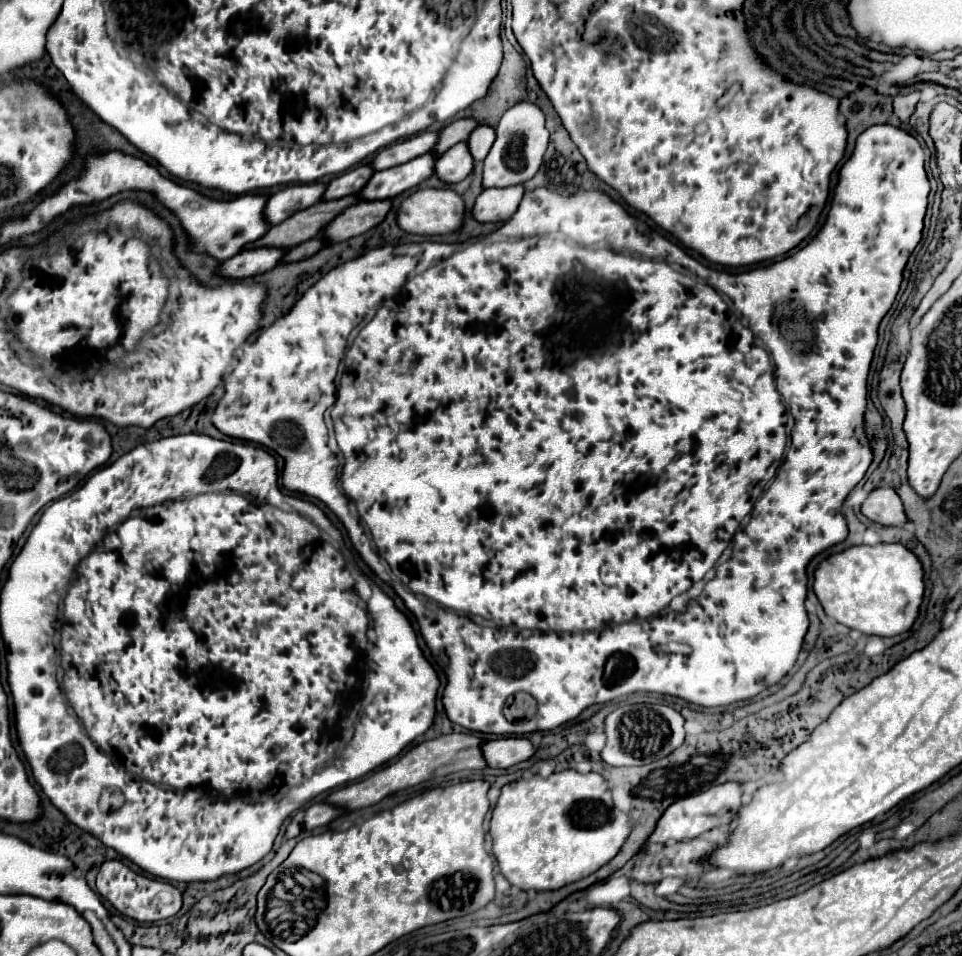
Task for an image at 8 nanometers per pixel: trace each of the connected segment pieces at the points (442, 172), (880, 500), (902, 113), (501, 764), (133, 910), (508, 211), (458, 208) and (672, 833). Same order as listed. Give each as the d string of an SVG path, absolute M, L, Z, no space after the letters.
M465 142L451 146L445 154L441 154L435 166L435 174L445 184L457 184L465 180L471 174L471 170L473 170L473 158Z
M875 488L861 504L861 514L883 526L907 524L903 504L893 488Z
M911 92L911 94L905 94L905 96L899 94L899 96L893 98L893 110L895 110L895 114L901 122L909 122L911 114L915 112L919 98L921 98L921 92Z
M497 738L481 744L481 754L489 768L509 768L527 760L535 752L525 738Z
M107 860L99 868L97 876L97 892L107 898L123 916L127 918L139 918L137 922L157 922L157 920L167 920L175 916L181 910L181 892L163 880L147 878L139 872L133 872L129 866L125 866L119 860Z
M523 186L487 188L475 200L473 218L477 222L503 222L517 210L521 198Z
M421 188L401 202L395 220L409 234L447 234L463 222L463 200L449 188Z
M729 782L729 784L721 784L721 786L713 786L709 790L705 790L703 794L691 796L691 798L683 798L675 804L671 804L665 814L661 816L655 832L649 836L649 844L665 844L669 840L685 840L685 838L697 838L707 830L713 830L717 826L729 826L737 812L743 806L743 788L739 782Z

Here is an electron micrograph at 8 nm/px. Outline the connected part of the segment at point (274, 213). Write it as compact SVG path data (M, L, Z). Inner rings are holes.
M295 184L271 194L265 204L265 220L271 226L283 222L295 212L317 204L323 190L325 190L325 184Z

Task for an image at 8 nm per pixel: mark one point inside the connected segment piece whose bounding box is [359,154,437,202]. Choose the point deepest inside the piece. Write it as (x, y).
(388, 183)

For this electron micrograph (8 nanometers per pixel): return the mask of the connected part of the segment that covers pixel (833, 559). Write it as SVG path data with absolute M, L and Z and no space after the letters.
M903 544L849 546L825 558L813 574L813 592L825 614L867 636L895 636L909 630L923 600L923 568Z

